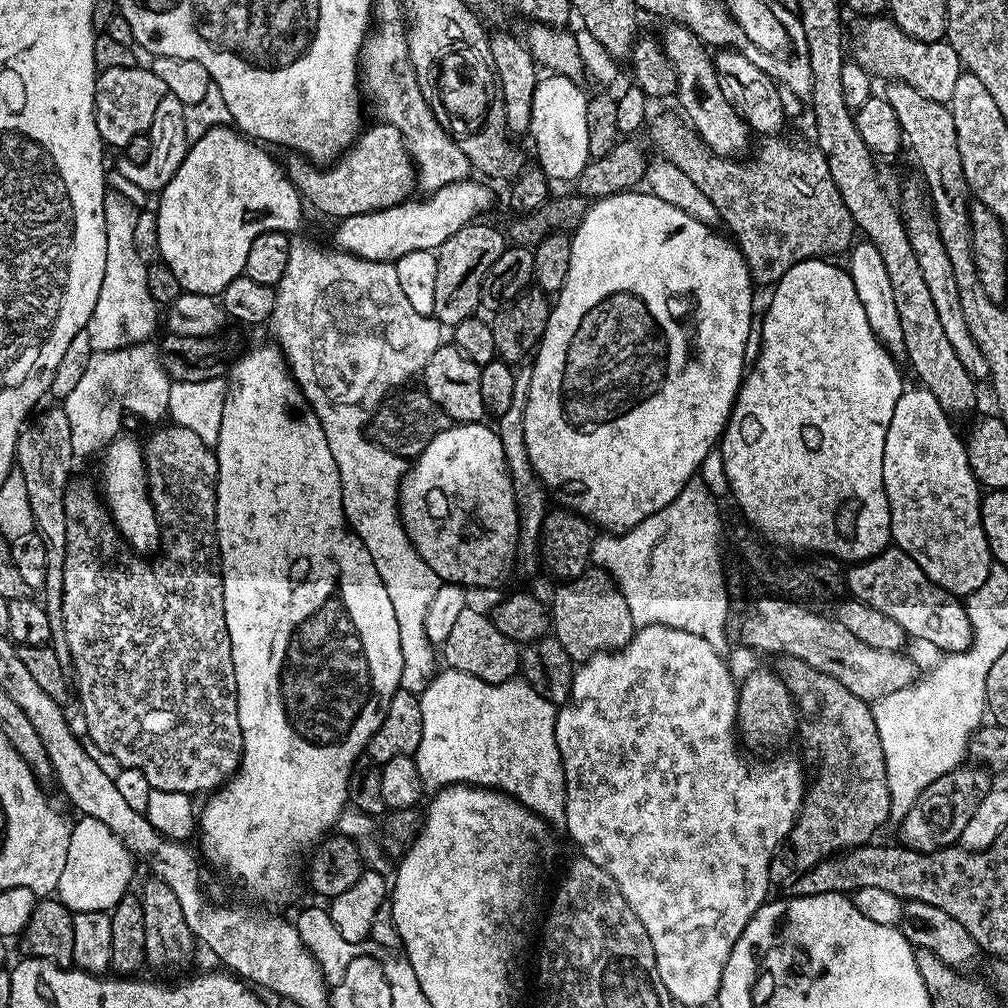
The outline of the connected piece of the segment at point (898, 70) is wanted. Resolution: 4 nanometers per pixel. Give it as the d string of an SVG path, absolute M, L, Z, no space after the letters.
M884 15L874 17L873 20L865 26L864 44L893 72L891 75L895 77L895 79L914 86L914 90L920 91L921 94L926 94L926 98L934 98L934 102L951 105L954 85L958 82L962 65L958 54L954 50L954 46L950 46L947 39L935 40L934 42L922 42L918 38L910 38L910 34L906 34L894 21L887 15Z

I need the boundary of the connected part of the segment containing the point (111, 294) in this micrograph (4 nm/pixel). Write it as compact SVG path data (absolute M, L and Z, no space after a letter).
M115 190L105 193L103 217L106 218L106 270L103 272L98 302L85 329L95 352L109 352L147 343L158 322L160 310L156 301L150 298L146 285L148 267L134 250L134 229L139 213L139 209L121 193Z

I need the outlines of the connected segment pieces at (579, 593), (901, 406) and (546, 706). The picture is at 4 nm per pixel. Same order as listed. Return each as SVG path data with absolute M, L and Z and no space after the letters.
M592 566L578 578L563 581L557 588L560 589L553 594L552 604L550 600L550 628L556 640L562 642L562 650L566 650L566 654L570 654L572 661L583 662L599 652L625 648L632 640L634 625L630 606L626 606L626 598L609 572L605 572L603 568Z
M922 386L915 387L909 387L902 393L898 398L898 406L894 406L894 418L890 418L890 426L886 430L886 450L882 454L882 482L884 483L886 498L890 506L892 540L895 547L901 548L906 554L910 554L910 558L914 558L914 562L918 562L918 566L922 566L922 570L928 575L928 579L933 580L938 586L942 586L947 592L951 592L953 596L966 598L971 592L978 590L978 586L982 586L982 582L986 582L988 573L994 567L992 551L988 548L988 539L984 533L982 518L980 517L982 488L981 485L976 483L974 474L970 470L965 441L962 439L961 433L959 436L952 429L953 421L950 419L948 413L942 410L942 406L938 406L938 398L934 398L934 394L930 394L930 390L926 390Z
M449 667L437 671L425 683L419 698L422 706L422 740L418 742L414 759L425 789L439 790L449 788L451 784L494 788L514 797L519 804L524 804L553 825L564 824L566 782L556 741L557 705L537 692L527 679L513 678L501 684L491 684L482 678L474 678L474 674Z

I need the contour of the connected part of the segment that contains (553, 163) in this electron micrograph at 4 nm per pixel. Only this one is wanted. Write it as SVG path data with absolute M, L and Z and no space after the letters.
M548 74L537 79L534 90L534 106L530 110L528 132L536 143L536 154L540 158L538 166L549 181L579 181L582 170L590 159L586 135L586 106L589 97L579 88L577 81L570 77Z

